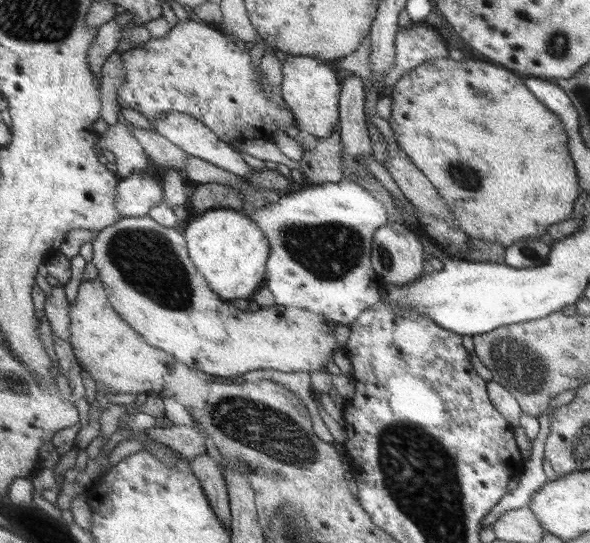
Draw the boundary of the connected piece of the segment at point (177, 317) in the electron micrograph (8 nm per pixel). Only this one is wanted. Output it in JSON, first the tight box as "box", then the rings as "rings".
{"box":[92,215,336,378],"rings":[[[149,215],[142,217],[124,217],[118,223],[109,225],[108,228],[101,229],[97,232],[97,236],[93,240],[93,260],[92,263],[97,267],[99,274],[97,276],[106,289],[109,290],[113,309],[117,310],[120,317],[130,325],[150,346],[155,349],[164,350],[172,355],[178,364],[184,364],[187,368],[198,369],[198,371],[213,376],[225,378],[235,378],[243,376],[243,374],[254,370],[270,370],[281,371],[284,373],[307,372],[309,375],[320,371],[322,365],[328,365],[333,361],[332,357],[336,350],[334,326],[324,319],[316,316],[313,311],[300,310],[299,308],[286,307],[275,304],[274,306],[266,306],[256,311],[242,311],[236,309],[230,303],[222,303],[222,297],[218,297],[218,293],[206,281],[205,277],[196,269],[193,260],[189,257],[188,239],[181,232],[173,227],[163,226],[161,223],[154,221]]]}

